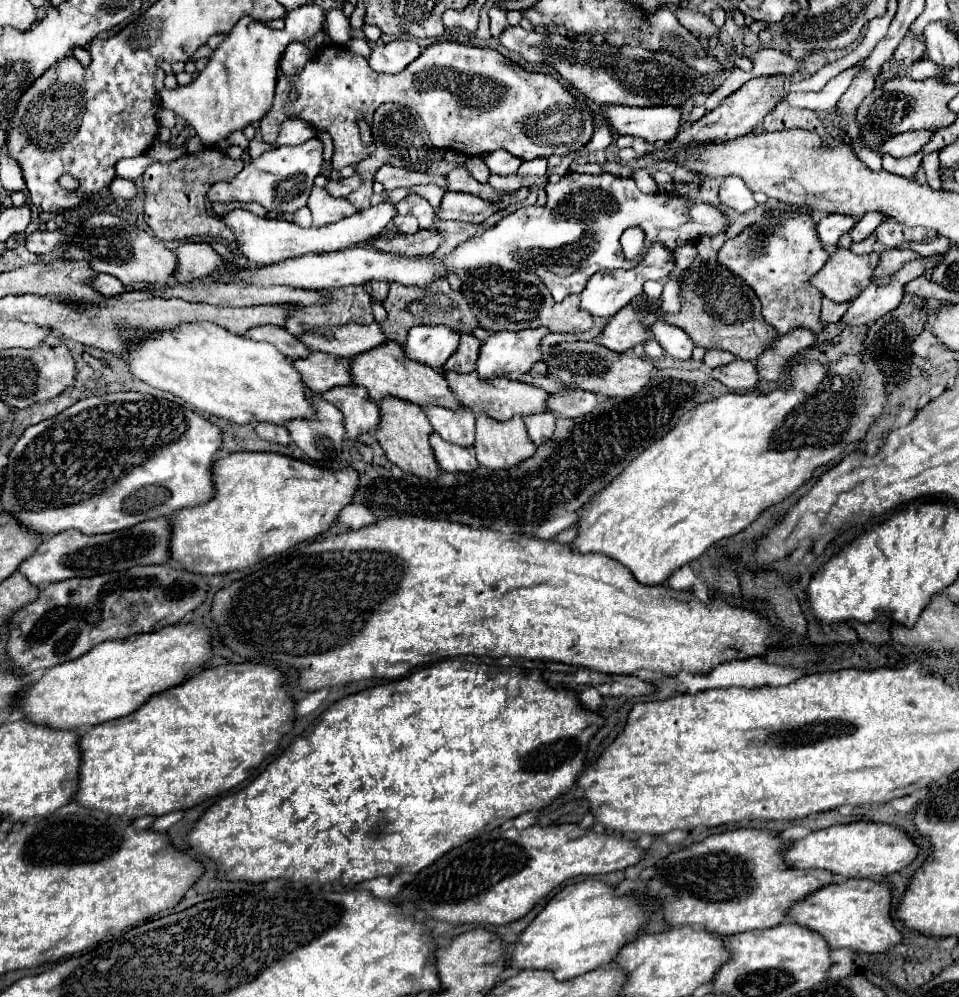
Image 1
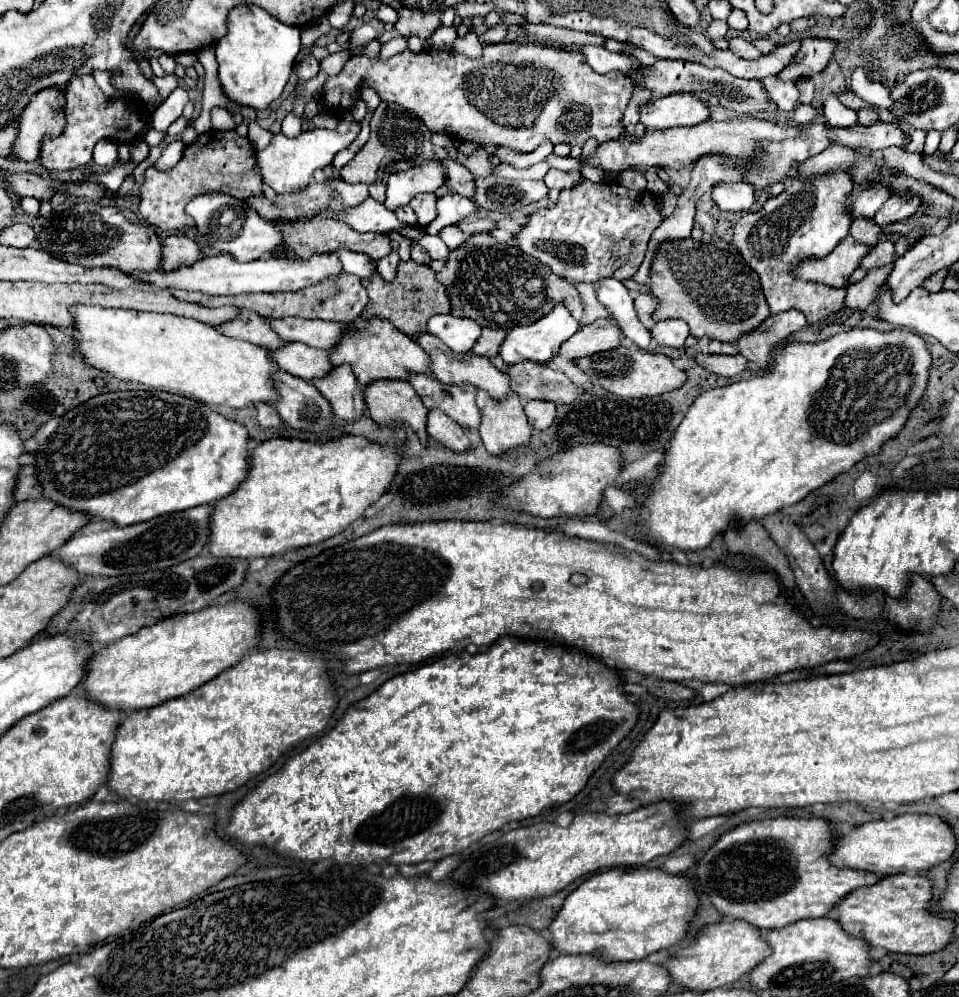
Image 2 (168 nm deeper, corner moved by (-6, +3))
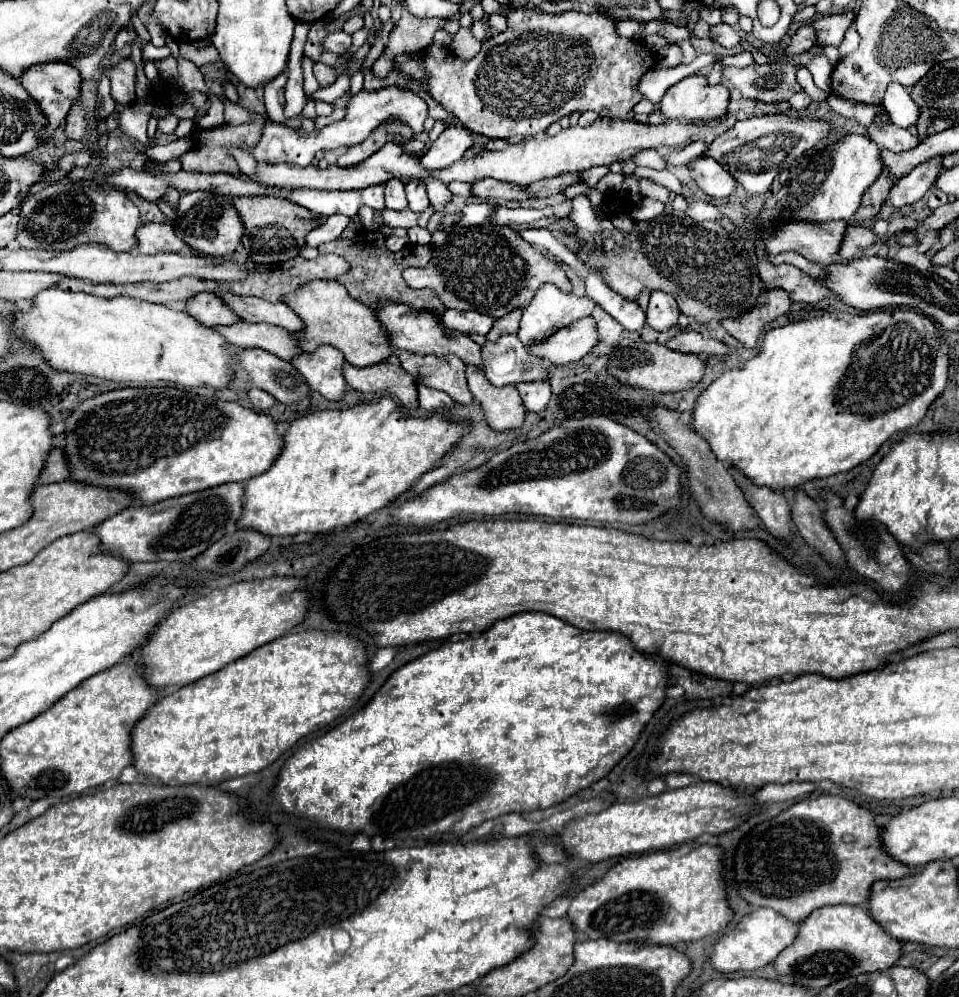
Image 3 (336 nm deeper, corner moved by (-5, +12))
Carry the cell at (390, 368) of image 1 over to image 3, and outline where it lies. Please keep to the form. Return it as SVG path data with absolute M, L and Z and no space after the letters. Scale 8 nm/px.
M337 280L309 282L301 286L297 292L285 296L283 302L287 302L305 322L305 330L297 336L307 352L313 352L321 344L329 344L339 348L351 366L359 366L359 368L379 364L393 354L389 334L377 320L375 310L351 298L345 286L341 286Z

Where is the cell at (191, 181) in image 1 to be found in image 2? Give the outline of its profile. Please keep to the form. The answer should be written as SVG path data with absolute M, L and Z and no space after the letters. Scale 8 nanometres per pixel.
M210 129L184 149L182 159L170 171L158 171L156 167L146 169L146 181L142 185L140 215L154 227L162 231L178 231L194 227L190 217L184 213L184 207L190 199L204 193L226 193L237 199L262 195L260 173L256 167L256 151L248 137L240 137L236 131L216 131Z

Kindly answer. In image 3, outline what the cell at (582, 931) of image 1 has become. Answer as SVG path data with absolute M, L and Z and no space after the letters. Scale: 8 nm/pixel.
M681 844L675 850L649 852L617 862L607 874L579 892L567 912L573 928L585 932L589 940L609 938L615 942L643 942L643 944L677 944L701 940L709 934L721 932L733 912L725 902L725 886L721 882L721 848L709 844Z

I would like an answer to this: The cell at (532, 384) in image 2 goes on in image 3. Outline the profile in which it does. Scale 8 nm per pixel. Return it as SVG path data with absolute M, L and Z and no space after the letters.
M505 334L497 342L487 342L481 348L485 376L495 386L539 382L549 378L549 370L543 370L541 358L533 356L515 334Z

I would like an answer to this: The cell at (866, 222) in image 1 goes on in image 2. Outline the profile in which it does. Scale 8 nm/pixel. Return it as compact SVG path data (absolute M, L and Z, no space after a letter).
M910 191L906 193L894 193L874 215L874 221L884 227L890 223L898 223L898 221L906 221L908 217L912 217L922 205L922 197L914 195Z

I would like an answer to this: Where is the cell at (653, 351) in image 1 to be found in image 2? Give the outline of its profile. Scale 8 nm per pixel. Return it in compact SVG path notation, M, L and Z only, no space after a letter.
M604 277L596 281L594 285L598 301L610 311L610 317L618 325L624 337L634 341L640 349L650 349L652 335L650 331L640 323L634 311L634 299L630 291L614 277Z

